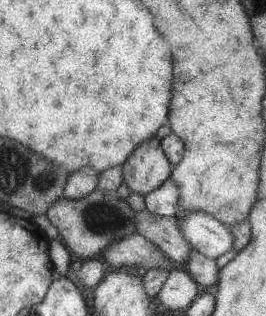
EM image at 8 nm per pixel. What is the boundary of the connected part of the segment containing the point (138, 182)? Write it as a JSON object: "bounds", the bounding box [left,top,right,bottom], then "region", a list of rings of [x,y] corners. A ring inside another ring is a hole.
{"bounds":[121,136,173,195],"region":[[[154,136],[139,143],[130,157],[121,163],[122,182],[133,193],[145,195],[170,177],[173,166]]]}

